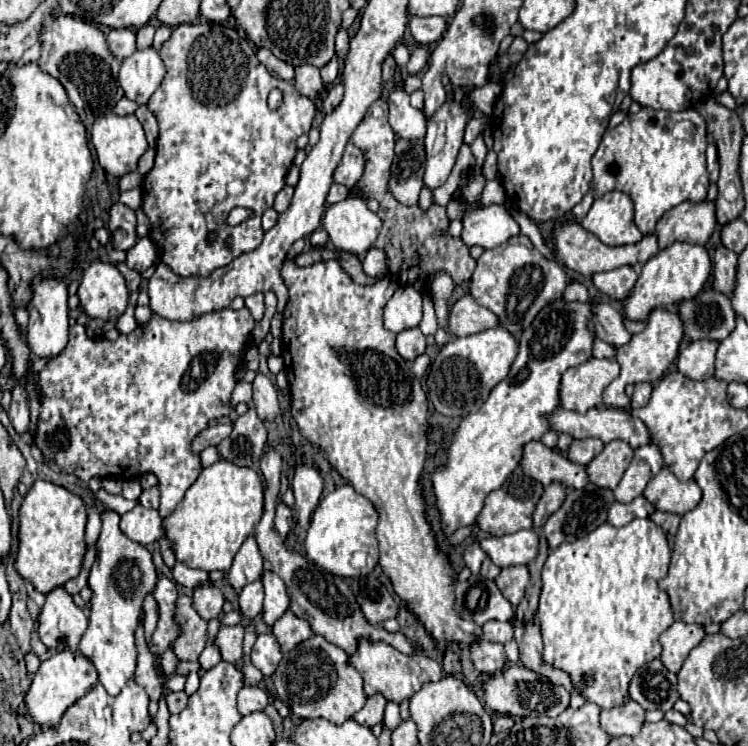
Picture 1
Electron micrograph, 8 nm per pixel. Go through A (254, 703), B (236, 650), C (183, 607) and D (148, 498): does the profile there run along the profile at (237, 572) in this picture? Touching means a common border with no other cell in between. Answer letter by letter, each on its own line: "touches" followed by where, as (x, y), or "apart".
A: apart
B: apart
C: apart
D: apart

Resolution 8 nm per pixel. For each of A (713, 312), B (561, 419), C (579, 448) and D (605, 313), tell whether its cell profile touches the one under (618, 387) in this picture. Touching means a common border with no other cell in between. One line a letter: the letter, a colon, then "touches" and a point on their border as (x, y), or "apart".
A: touches (682, 323)
B: touches (615, 407)
C: apart
D: touches (627, 342)

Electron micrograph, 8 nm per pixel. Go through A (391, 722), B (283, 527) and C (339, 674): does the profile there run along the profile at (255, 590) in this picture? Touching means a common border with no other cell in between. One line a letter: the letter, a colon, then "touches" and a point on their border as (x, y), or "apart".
A: apart
B: apart
C: apart

